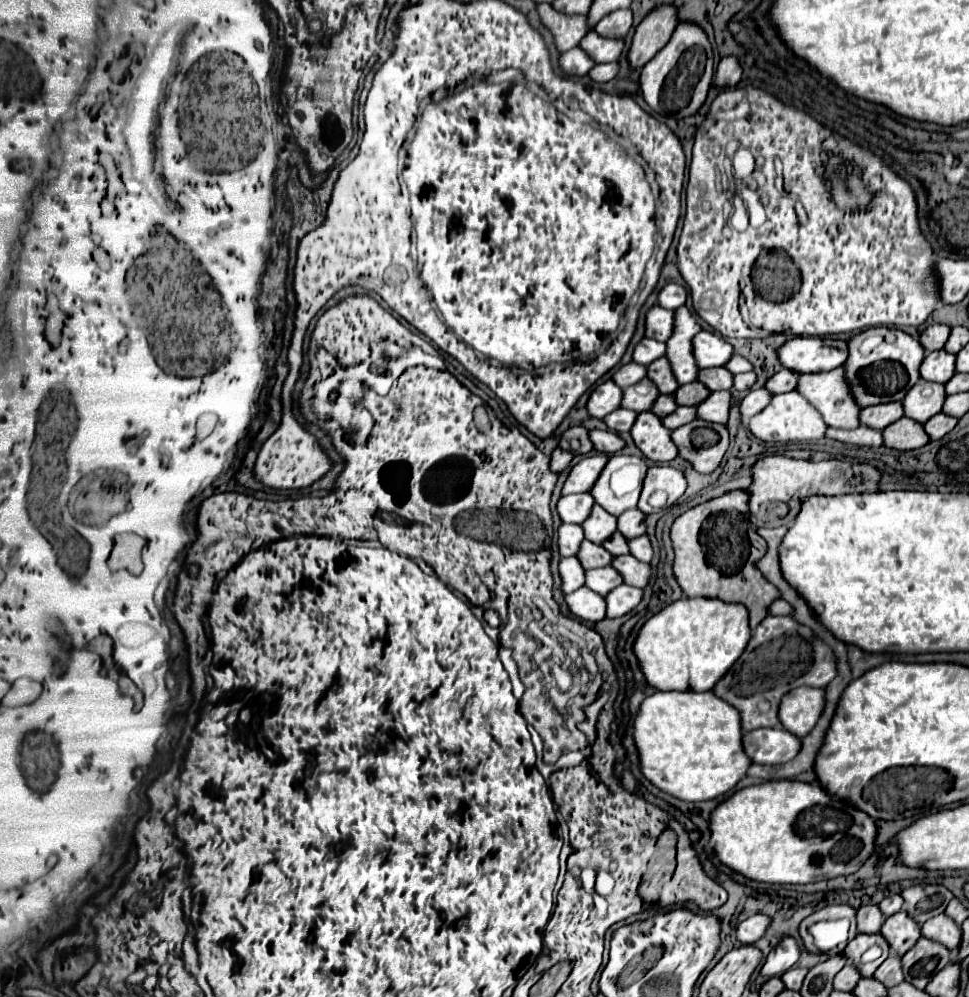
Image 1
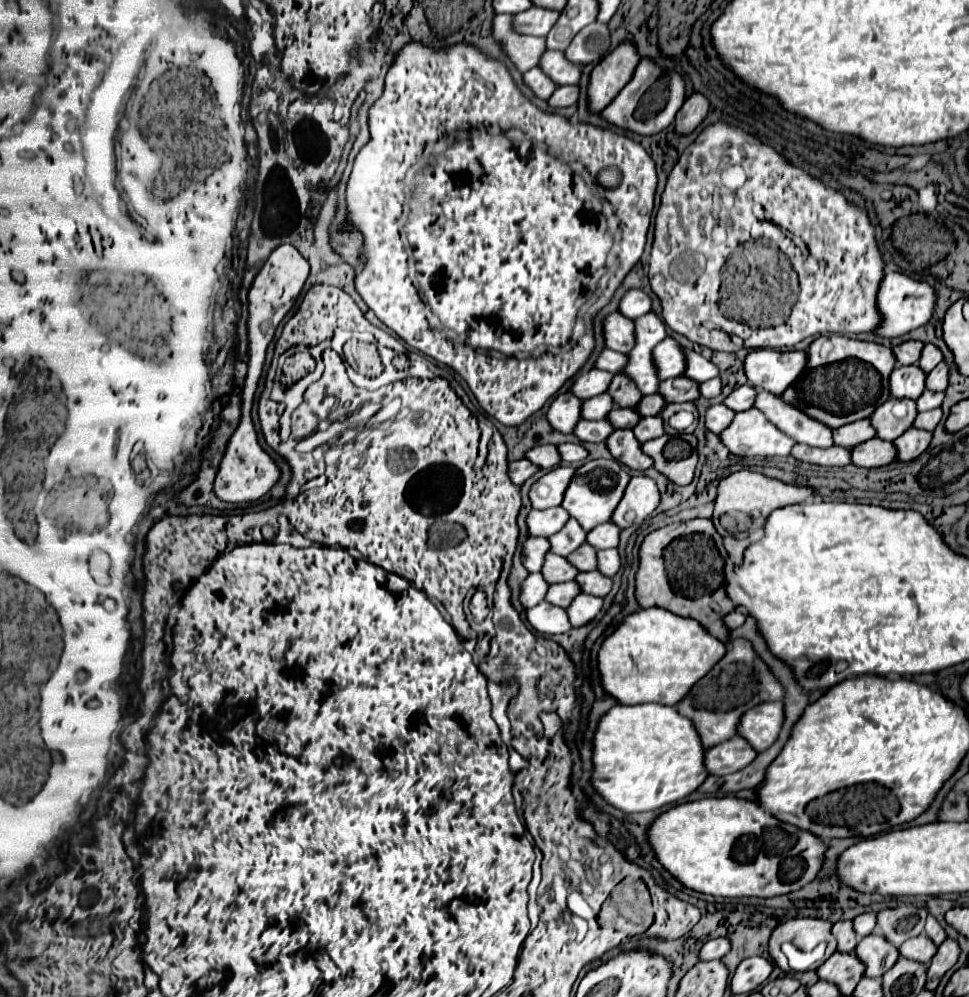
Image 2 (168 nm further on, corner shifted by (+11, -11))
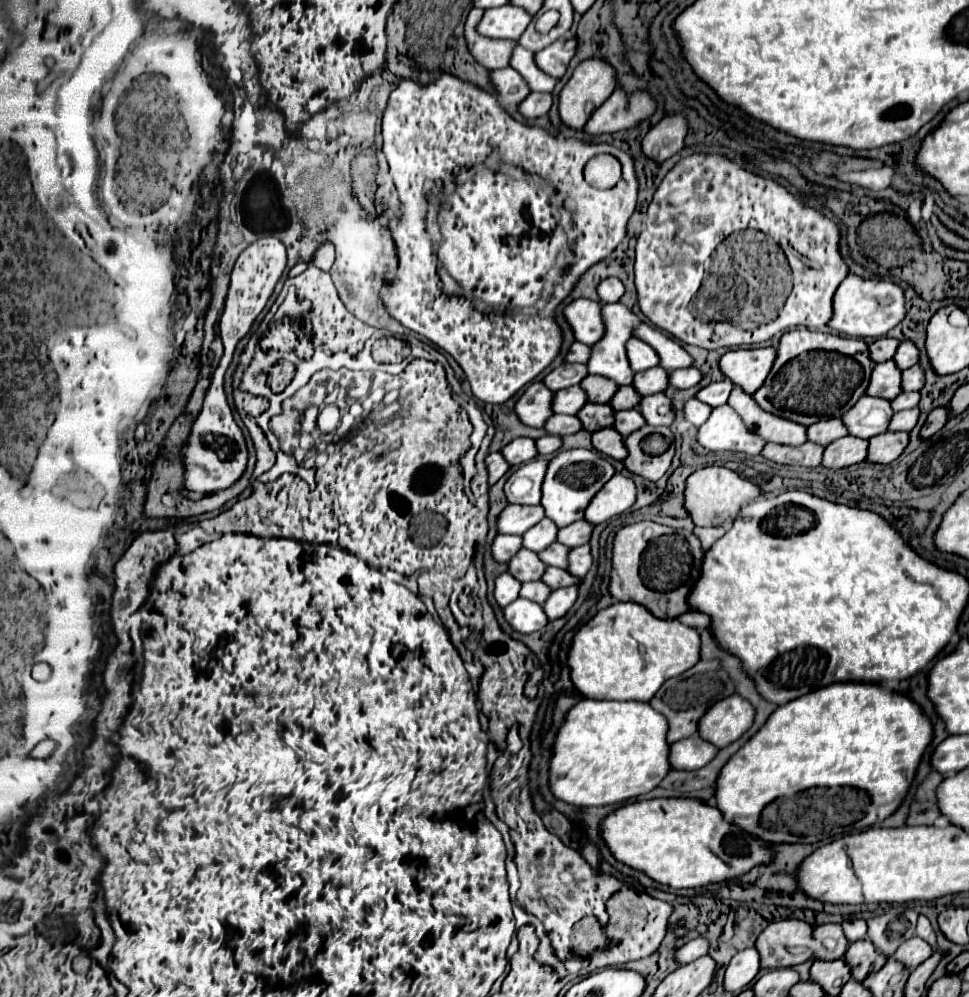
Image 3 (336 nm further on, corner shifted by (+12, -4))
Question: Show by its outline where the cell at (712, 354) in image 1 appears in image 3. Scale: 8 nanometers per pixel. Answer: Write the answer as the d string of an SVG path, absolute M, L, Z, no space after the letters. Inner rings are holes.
M633 337L627 343L627 355L629 355L631 369L635 369L635 371L645 371L645 369L651 369L651 367L659 365L657 351L637 337Z

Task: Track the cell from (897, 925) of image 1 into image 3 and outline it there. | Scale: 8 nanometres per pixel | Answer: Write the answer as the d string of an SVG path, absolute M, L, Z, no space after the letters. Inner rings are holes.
M861 939L849 945L845 961L851 967L851 975L857 981L863 981L867 975L881 969L887 959L883 957L883 953L877 953L877 949L873 949L873 943L869 939Z

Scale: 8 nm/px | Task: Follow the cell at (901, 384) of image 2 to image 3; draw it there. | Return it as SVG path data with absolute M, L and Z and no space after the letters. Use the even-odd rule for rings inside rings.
M885 361L885 363L875 365L867 395L883 397L883 399L891 401L893 397L897 397L903 391L901 385L903 385L901 369L897 369L897 365L893 365L893 361Z

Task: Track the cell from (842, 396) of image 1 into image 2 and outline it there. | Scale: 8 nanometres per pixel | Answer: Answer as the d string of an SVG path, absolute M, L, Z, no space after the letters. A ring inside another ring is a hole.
M758 390L754 408L758 408L780 432L798 444L810 444L814 448L828 448L832 444L830 428L802 416L802 412L790 408L790 404L782 404L782 400L778 400L778 396L770 396L770 392Z

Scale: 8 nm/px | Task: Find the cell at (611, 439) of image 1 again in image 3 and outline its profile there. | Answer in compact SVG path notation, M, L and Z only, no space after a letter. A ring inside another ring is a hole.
M547 435L547 437L537 439L537 449L539 449L539 453L541 453L541 455L551 455L551 453L557 453L561 447L563 447L563 439L561 439L561 437Z

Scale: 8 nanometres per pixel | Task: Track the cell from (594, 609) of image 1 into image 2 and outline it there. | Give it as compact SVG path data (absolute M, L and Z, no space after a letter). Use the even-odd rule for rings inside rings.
M540 602L534 608L526 610L526 622L540 636L546 634L564 634L570 630L570 622L566 620L564 608L554 608L552 604Z

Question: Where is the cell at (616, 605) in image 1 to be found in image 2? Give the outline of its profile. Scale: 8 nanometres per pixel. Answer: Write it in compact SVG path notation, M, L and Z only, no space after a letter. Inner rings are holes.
M578 594L572 604L566 608L568 612L568 620L574 628L580 628L584 624L588 624L602 608L602 598L590 596L590 594Z

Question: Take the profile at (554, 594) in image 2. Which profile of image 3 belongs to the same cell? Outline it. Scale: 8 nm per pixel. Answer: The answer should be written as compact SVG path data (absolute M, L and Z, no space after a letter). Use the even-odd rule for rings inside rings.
M531 581L531 583L523 583L519 595L535 603L545 603L545 597L549 597L551 591L553 589L549 589L549 585L543 585L543 581Z

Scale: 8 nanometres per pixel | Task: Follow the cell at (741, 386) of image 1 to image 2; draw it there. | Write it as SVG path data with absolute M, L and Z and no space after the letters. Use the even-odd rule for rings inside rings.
M712 378L712 380L700 384L700 396L702 398L714 398L720 394L720 388L722 388L722 382L718 378Z

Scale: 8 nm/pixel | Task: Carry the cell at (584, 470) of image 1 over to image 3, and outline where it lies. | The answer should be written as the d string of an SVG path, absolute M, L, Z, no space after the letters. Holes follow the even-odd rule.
M533 459L513 471L505 483L505 495L509 503L517 505L539 505L541 503L541 481L545 481L547 459Z

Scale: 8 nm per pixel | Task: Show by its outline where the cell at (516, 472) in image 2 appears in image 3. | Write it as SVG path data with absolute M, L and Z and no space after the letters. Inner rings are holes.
M489 453L485 461L489 469L489 483L495 485L509 471L509 463L505 461L505 457L501 457L501 453Z

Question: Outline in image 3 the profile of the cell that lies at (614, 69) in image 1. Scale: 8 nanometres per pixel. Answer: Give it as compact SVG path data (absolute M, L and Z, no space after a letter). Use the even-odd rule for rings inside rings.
M531 93L521 105L519 111L523 113L523 117L527 119L535 119L545 115L553 105L553 95L551 93Z

